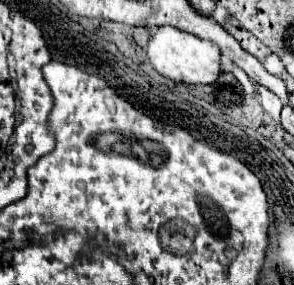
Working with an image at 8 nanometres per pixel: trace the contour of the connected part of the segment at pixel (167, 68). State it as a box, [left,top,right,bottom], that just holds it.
[148,26,220,84]

